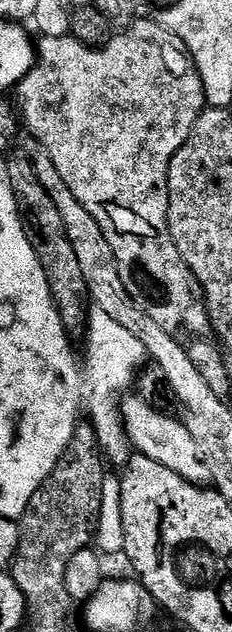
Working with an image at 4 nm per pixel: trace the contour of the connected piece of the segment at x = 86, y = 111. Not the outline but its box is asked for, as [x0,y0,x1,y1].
[16,18,211,334]

